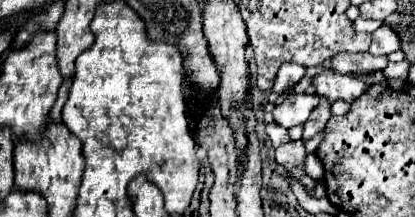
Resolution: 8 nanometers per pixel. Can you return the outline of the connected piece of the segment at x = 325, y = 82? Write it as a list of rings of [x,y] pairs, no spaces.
[[[324,69],[316,77],[312,77],[312,85],[316,87],[318,95],[326,95],[330,103],[336,99],[344,99],[344,101],[352,103],[368,89],[368,85],[362,83],[360,79],[354,79],[350,75],[342,75],[334,69]]]

